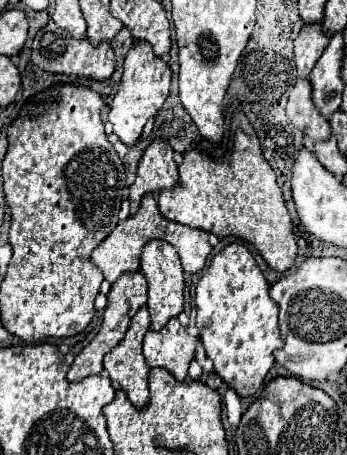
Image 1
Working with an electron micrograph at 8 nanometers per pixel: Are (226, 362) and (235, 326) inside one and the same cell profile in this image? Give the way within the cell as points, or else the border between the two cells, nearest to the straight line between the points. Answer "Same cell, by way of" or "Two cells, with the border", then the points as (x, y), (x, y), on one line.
Same cell, by way of (232, 345)

